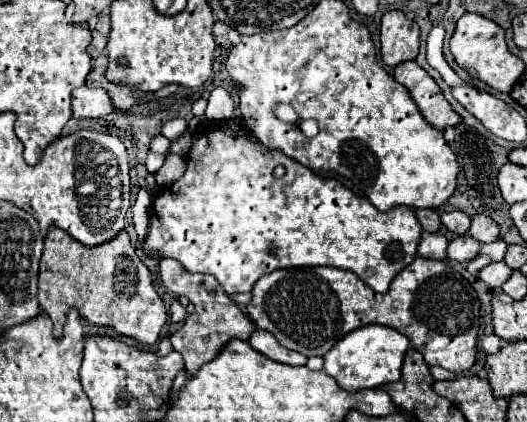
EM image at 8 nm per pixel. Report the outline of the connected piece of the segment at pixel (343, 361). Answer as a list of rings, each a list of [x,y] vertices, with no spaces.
[[[361,326],[361,330],[353,330],[347,334],[325,354],[325,372],[333,376],[341,388],[345,390],[363,390],[363,388],[379,388],[381,384],[389,384],[401,378],[401,366],[405,352],[409,350],[409,340],[393,328],[387,326]]]

